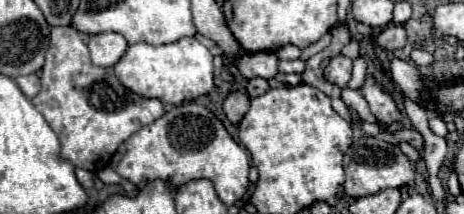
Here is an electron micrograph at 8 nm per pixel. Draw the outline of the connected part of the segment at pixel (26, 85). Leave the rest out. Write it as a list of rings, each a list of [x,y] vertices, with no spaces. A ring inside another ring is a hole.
[[[32,74],[32,76],[20,76],[20,78],[16,78],[16,84],[20,86],[20,90],[24,92],[24,96],[28,100],[32,100],[40,92],[40,78],[36,74]]]

